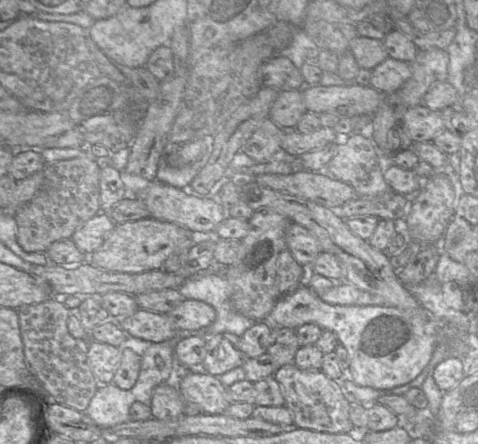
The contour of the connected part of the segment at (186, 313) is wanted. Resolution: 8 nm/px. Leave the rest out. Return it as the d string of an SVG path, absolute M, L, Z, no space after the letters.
M185 299L167 315L178 331L204 329L216 319L216 311L211 305L189 299Z

